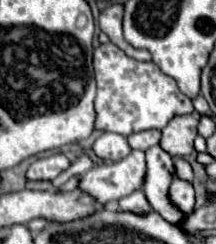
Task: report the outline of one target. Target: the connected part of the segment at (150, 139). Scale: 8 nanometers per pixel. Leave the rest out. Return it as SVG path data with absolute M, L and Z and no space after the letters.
M139 131L139 133L133 133L127 137L129 141L129 147L131 149L141 149L141 151L147 151L151 145L159 145L159 139L161 139L161 131Z

